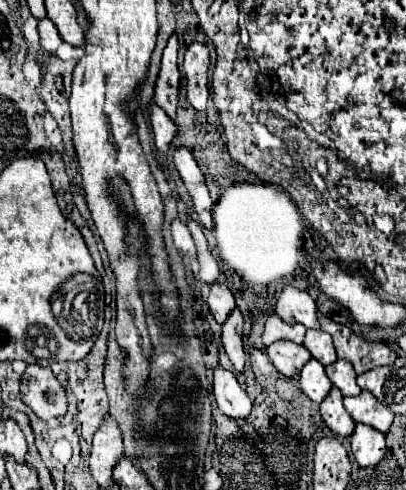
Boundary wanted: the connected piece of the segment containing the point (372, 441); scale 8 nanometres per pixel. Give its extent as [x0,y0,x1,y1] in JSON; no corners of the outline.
[351,424,387,468]

